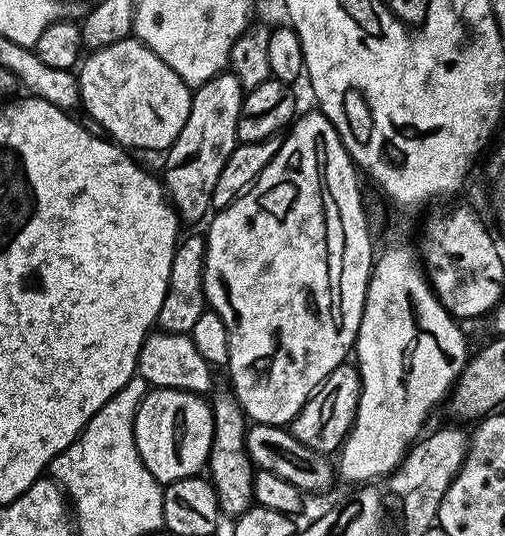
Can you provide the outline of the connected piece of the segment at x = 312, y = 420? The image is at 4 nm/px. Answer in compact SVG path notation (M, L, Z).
M344 361L318 386L310 400L302 406L298 416L294 418L292 430L294 435L308 449L323 453L337 452L346 441L350 428L354 426L356 409L360 405L362 382L357 366L353 362Z

